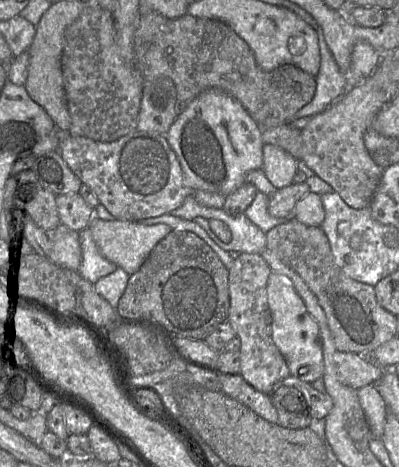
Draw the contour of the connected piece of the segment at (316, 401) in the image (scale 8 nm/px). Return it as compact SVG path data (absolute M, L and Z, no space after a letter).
M289 375L274 385L274 390L281 386L294 387L302 392L309 407L310 416L314 423L321 423L333 408L332 398L325 392L315 389L311 383Z

